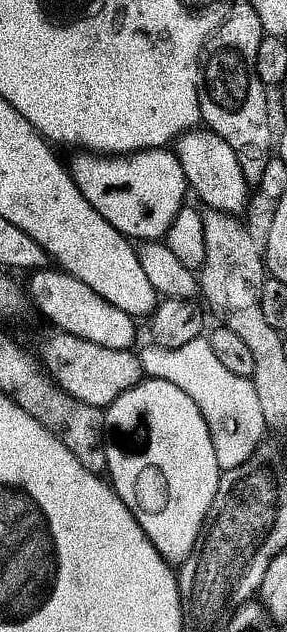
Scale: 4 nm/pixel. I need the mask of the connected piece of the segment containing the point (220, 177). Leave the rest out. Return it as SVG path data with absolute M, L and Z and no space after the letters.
M203 128L184 135L176 145L175 153L183 164L190 191L194 195L197 193L206 202L204 205L208 209L217 210L221 214L244 215L244 210L249 206L251 183L243 176L239 156L235 156L235 148L231 148L227 140Z

